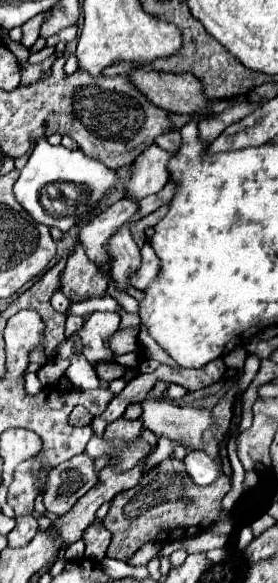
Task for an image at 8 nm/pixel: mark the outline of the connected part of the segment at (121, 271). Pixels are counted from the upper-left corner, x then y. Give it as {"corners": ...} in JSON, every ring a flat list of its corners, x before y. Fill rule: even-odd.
{"corners":[[128,225,116,229,116,233,108,241,108,253,112,257,112,277,116,279,116,287,122,291,128,287,128,275,140,267,140,249,134,243]]}

